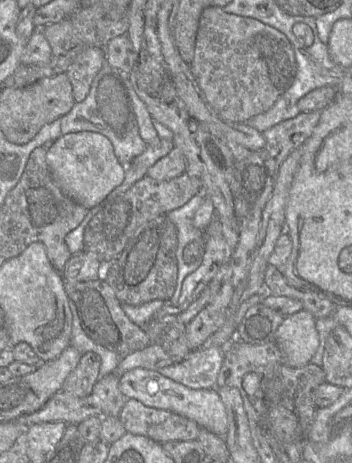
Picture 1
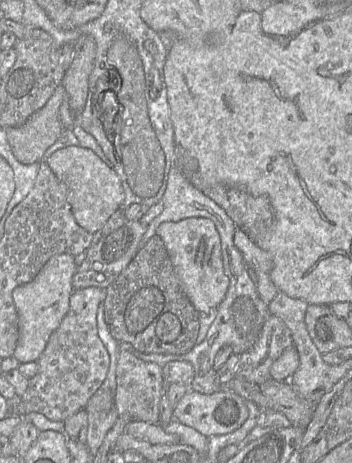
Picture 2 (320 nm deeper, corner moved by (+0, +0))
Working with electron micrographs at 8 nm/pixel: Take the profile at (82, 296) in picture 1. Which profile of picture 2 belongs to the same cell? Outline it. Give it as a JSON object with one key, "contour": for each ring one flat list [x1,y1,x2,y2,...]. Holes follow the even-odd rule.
{"contour":[[119,350,116,367,116,391,114,395,114,406,118,417,129,422,144,421,158,424,160,400,166,390,166,382,161,366,154,362,143,361,126,350]]}

